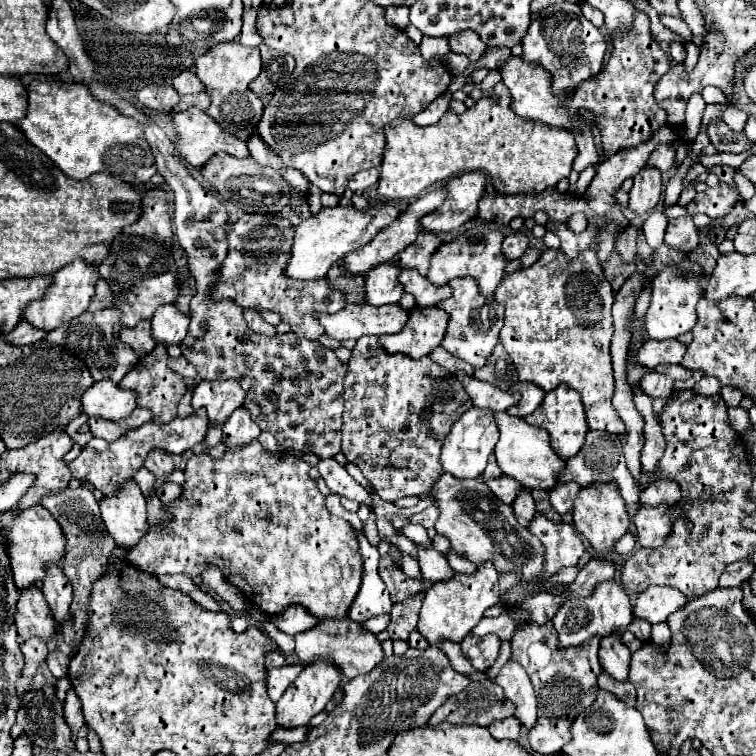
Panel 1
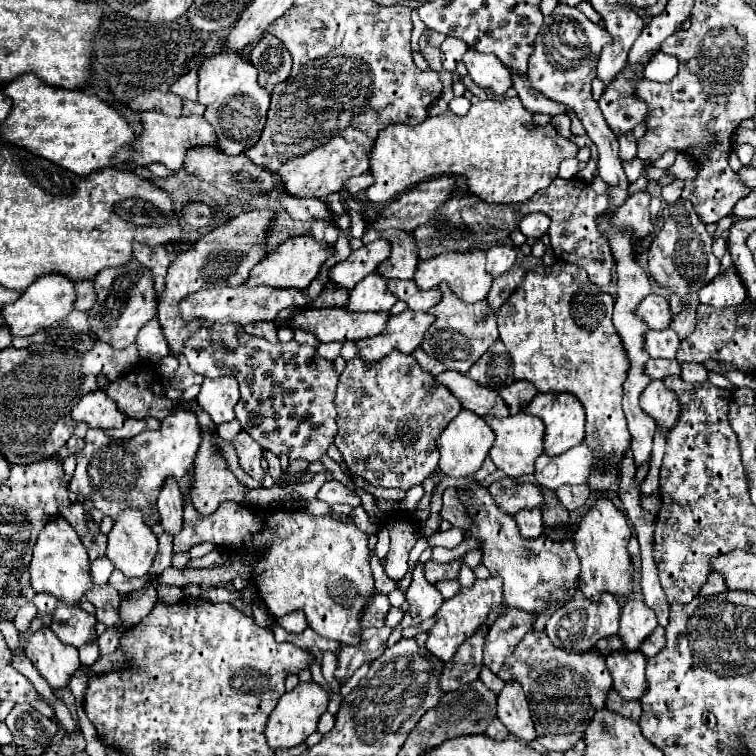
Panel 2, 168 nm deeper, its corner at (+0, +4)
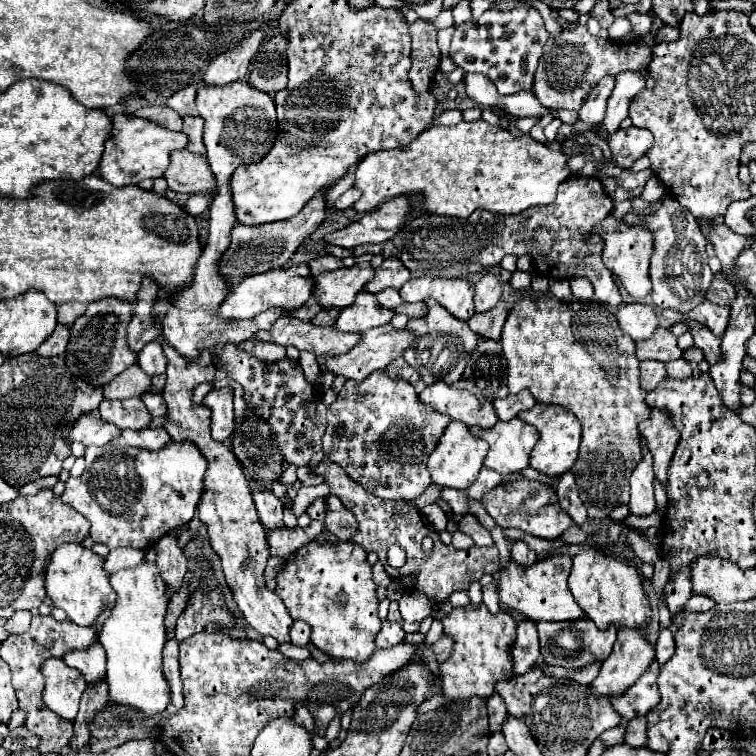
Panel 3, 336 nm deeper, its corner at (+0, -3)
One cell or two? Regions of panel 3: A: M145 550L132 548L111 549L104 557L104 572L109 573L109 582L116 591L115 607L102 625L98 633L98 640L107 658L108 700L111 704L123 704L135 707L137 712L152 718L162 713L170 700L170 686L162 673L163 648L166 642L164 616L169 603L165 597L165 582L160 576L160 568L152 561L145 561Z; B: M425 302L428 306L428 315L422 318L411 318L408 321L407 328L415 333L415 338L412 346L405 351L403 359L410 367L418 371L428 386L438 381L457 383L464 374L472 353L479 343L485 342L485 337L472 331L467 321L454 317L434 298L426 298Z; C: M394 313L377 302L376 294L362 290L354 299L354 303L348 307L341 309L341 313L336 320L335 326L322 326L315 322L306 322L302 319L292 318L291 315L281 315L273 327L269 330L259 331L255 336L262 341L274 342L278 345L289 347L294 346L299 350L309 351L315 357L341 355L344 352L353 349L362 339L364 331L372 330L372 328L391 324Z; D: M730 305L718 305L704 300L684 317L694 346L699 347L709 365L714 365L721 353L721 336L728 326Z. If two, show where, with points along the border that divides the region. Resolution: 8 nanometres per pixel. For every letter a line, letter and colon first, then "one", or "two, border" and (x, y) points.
A: two, border (144, 560), (142, 559), (135, 566), (125, 567), (109, 574)
B: one
C: two, border (334, 326), (344, 332), (361, 333)
D: two, border (686, 321), (689, 319), (699, 321), (720, 338)

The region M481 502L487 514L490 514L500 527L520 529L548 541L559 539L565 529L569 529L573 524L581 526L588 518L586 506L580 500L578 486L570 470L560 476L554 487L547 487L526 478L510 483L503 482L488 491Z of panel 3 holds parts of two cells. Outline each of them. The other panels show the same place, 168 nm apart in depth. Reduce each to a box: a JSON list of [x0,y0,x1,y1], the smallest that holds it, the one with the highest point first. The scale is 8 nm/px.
[[553,470,588,525],[481,478,573,541]]

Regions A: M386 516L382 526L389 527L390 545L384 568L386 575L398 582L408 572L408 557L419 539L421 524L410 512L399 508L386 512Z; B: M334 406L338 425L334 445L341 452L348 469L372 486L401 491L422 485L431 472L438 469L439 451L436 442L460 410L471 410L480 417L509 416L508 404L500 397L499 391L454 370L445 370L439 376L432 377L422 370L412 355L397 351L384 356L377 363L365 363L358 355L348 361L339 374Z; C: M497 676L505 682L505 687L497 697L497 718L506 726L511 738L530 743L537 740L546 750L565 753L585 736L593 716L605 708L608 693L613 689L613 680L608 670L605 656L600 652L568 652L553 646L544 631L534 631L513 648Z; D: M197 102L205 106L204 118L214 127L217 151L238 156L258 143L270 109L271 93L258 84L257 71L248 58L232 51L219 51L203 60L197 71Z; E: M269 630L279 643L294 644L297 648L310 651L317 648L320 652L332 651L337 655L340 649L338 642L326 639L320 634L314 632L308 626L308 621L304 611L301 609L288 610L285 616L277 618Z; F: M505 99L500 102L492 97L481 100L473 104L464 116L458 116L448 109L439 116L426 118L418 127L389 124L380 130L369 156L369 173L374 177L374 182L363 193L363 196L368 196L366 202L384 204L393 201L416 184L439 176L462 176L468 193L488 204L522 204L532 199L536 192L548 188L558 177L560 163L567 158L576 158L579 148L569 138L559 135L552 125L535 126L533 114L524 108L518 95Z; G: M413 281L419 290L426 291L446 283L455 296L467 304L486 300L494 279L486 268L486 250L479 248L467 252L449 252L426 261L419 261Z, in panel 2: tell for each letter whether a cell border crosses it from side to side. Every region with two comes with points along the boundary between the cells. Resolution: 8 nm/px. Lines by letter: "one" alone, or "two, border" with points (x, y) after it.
A: one
B: two, border (435, 377), (434, 380), (441, 383), (458, 400), (462, 408)
C: two, border (505, 683), (512, 680), (522, 689), (532, 716), (536, 738)
D: one
E: two, border (276, 620), (281, 627), (295, 633), (309, 627)
F: one
G: one

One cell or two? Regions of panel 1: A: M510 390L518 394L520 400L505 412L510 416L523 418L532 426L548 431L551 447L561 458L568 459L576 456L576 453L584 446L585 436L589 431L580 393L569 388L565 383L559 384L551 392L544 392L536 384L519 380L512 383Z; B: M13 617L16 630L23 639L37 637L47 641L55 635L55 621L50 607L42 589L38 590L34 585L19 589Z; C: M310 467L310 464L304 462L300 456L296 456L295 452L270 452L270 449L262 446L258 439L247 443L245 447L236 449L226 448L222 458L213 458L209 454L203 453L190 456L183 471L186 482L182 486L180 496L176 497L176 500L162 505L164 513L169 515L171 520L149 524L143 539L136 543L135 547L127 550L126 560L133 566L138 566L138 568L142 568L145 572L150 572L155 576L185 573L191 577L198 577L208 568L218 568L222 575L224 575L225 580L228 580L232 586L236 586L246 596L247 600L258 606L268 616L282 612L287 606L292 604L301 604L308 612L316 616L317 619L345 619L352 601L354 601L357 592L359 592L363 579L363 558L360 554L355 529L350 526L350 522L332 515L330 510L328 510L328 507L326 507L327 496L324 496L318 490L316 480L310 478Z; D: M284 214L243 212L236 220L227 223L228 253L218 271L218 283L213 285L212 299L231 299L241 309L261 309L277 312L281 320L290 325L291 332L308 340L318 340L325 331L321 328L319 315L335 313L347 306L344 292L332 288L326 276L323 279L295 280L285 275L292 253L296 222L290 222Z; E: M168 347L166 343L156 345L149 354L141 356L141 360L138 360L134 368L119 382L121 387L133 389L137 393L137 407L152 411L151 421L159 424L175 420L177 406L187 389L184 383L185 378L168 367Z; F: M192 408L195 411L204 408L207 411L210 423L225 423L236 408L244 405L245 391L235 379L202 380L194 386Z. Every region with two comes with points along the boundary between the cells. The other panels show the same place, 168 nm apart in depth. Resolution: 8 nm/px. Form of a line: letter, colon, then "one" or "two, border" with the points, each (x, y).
A: two, border (546, 392), (535, 410), (523, 418)
B: one
C: one
D: one
E: one
F: one

